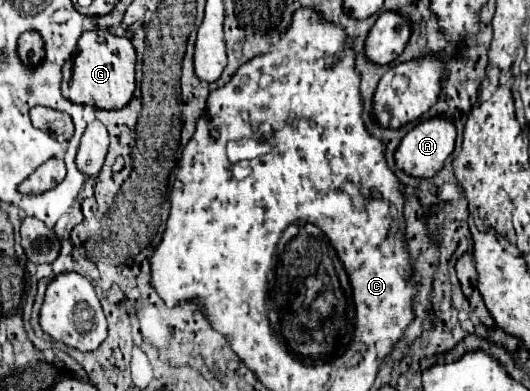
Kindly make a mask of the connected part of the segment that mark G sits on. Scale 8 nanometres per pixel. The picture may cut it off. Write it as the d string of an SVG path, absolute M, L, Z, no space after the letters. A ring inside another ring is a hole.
M87 31L77 41L77 49L63 71L61 91L65 99L81 105L93 105L97 109L121 109L135 91L135 49L127 37L105 33L101 43L101 31Z

